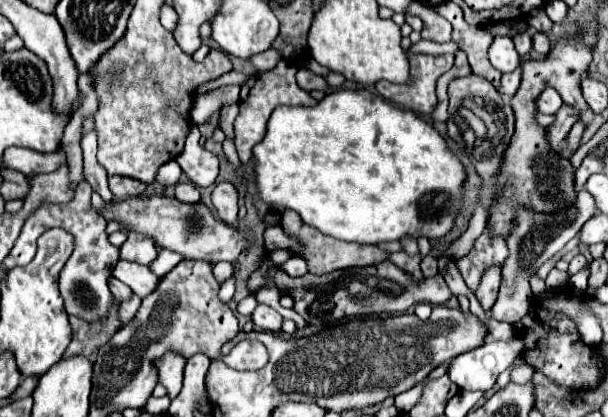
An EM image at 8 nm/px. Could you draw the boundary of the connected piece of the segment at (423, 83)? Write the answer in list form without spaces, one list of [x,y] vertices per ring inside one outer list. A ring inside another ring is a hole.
[[[418,54],[410,58],[410,84],[392,84],[380,80],[376,90],[382,98],[402,104],[418,114],[430,114],[436,108],[436,80],[440,74],[450,70],[454,64],[454,56],[426,56]],[[408,98],[408,102],[400,100]]]

